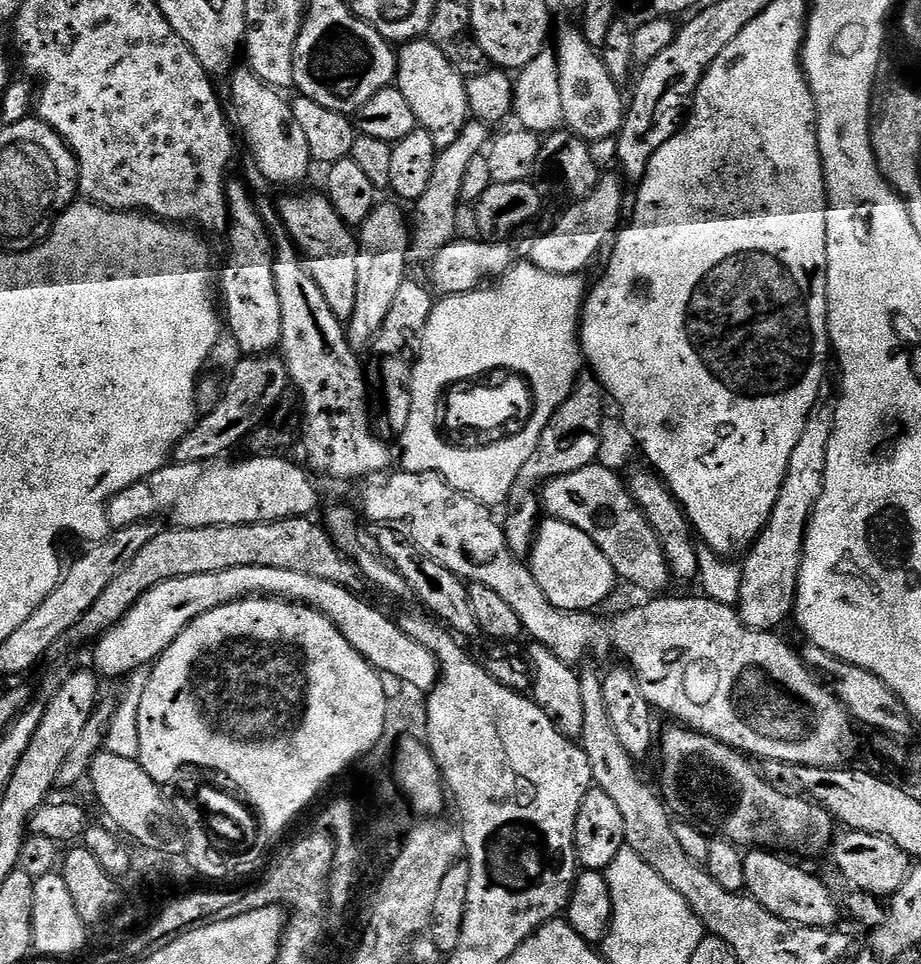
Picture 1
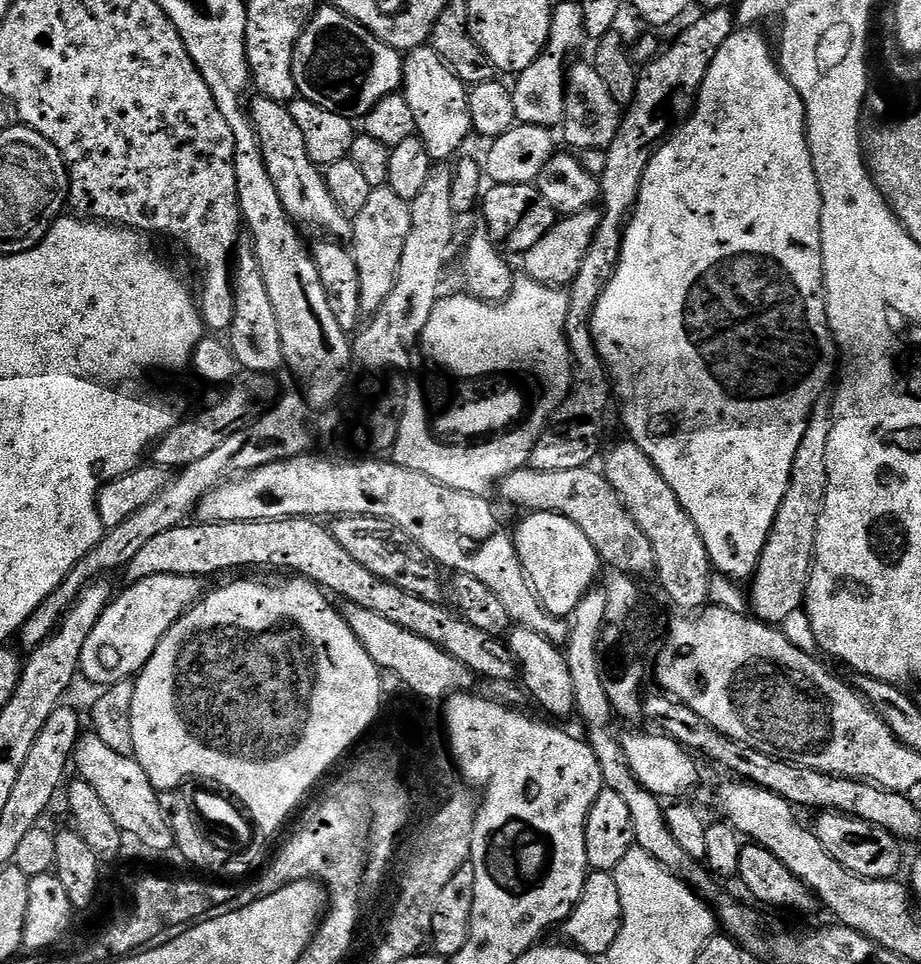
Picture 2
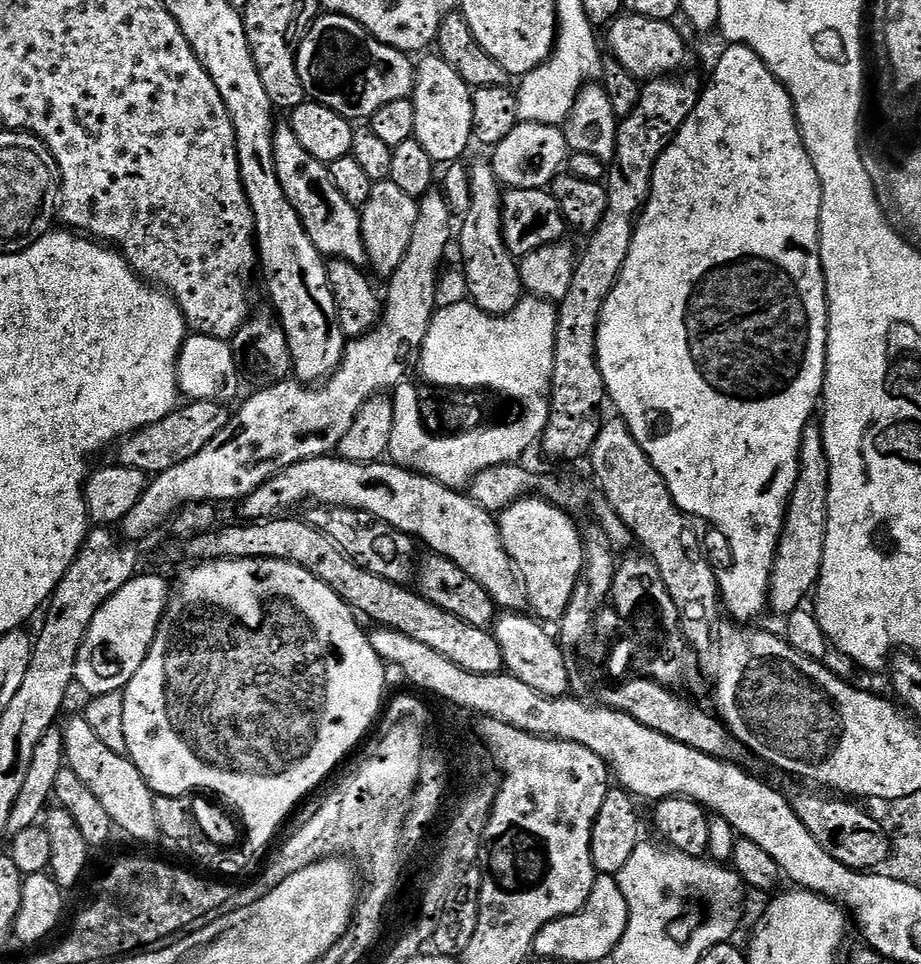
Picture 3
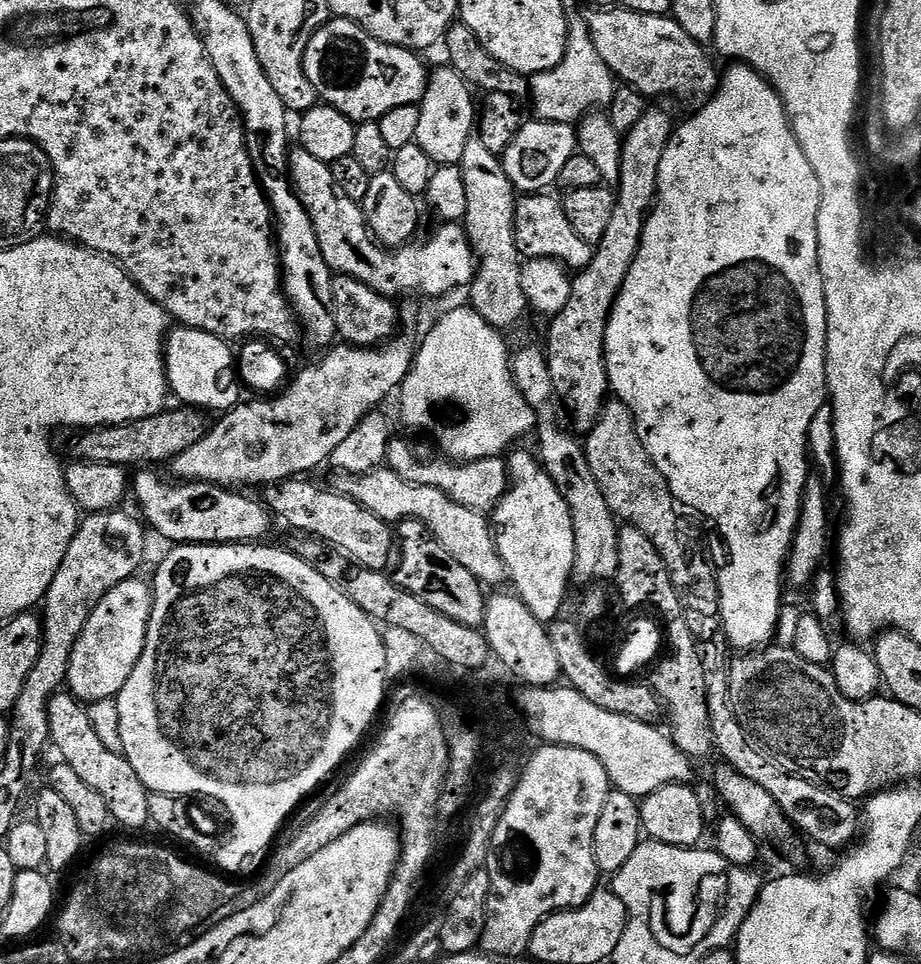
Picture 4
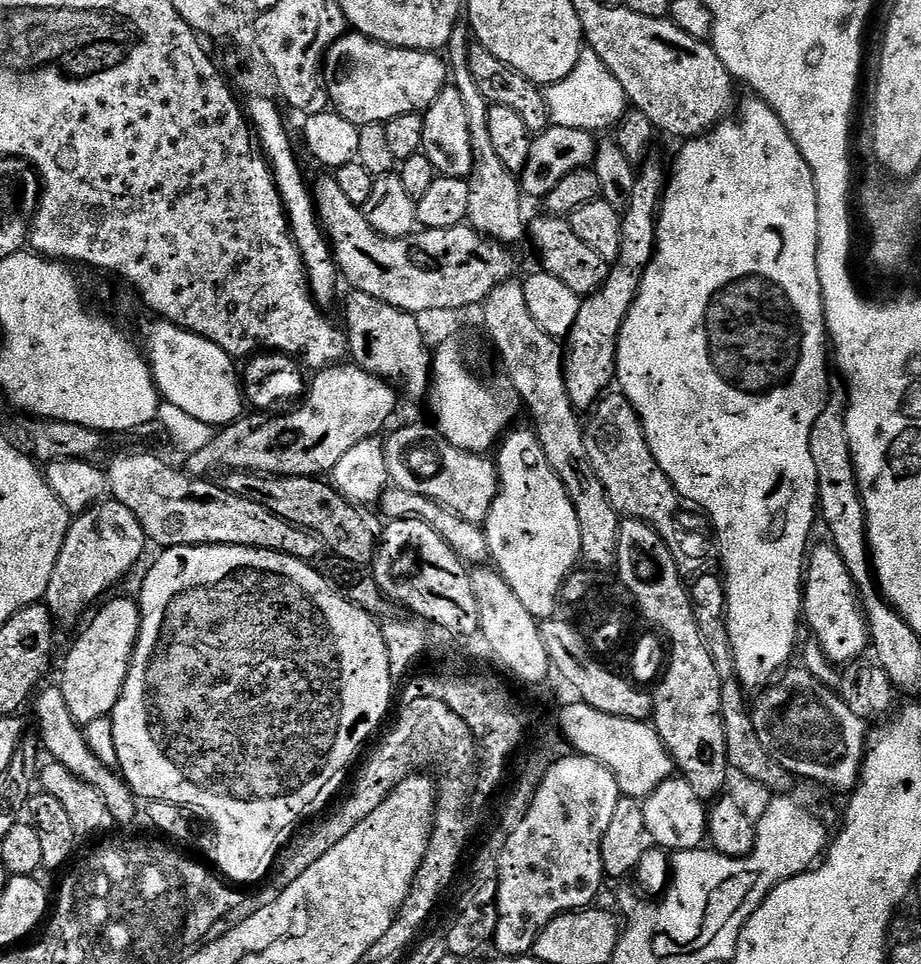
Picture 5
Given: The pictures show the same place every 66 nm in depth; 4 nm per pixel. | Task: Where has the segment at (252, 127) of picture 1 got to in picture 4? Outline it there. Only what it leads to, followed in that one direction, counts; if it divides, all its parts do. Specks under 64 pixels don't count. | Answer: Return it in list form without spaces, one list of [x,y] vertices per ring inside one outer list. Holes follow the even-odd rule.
[[[296,146],[288,154],[288,171],[302,206],[306,206],[306,214],[310,214],[310,222],[314,222],[314,234],[318,234],[322,258],[326,258],[333,273],[354,278],[389,298],[404,296],[407,292],[444,296],[455,288],[467,289],[476,279],[476,251],[460,224],[444,224],[436,236],[421,244],[409,242],[402,248],[389,250],[368,229],[363,207],[350,202],[338,187],[338,182],[334,182],[330,165],[314,158],[310,150]]]

